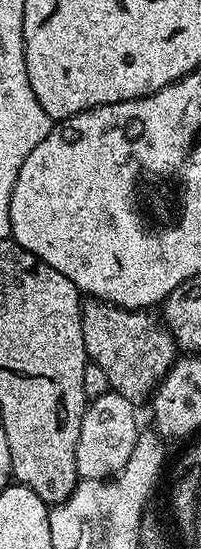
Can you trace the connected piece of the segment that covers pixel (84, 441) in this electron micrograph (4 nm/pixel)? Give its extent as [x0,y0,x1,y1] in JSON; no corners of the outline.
[77,392,139,480]

